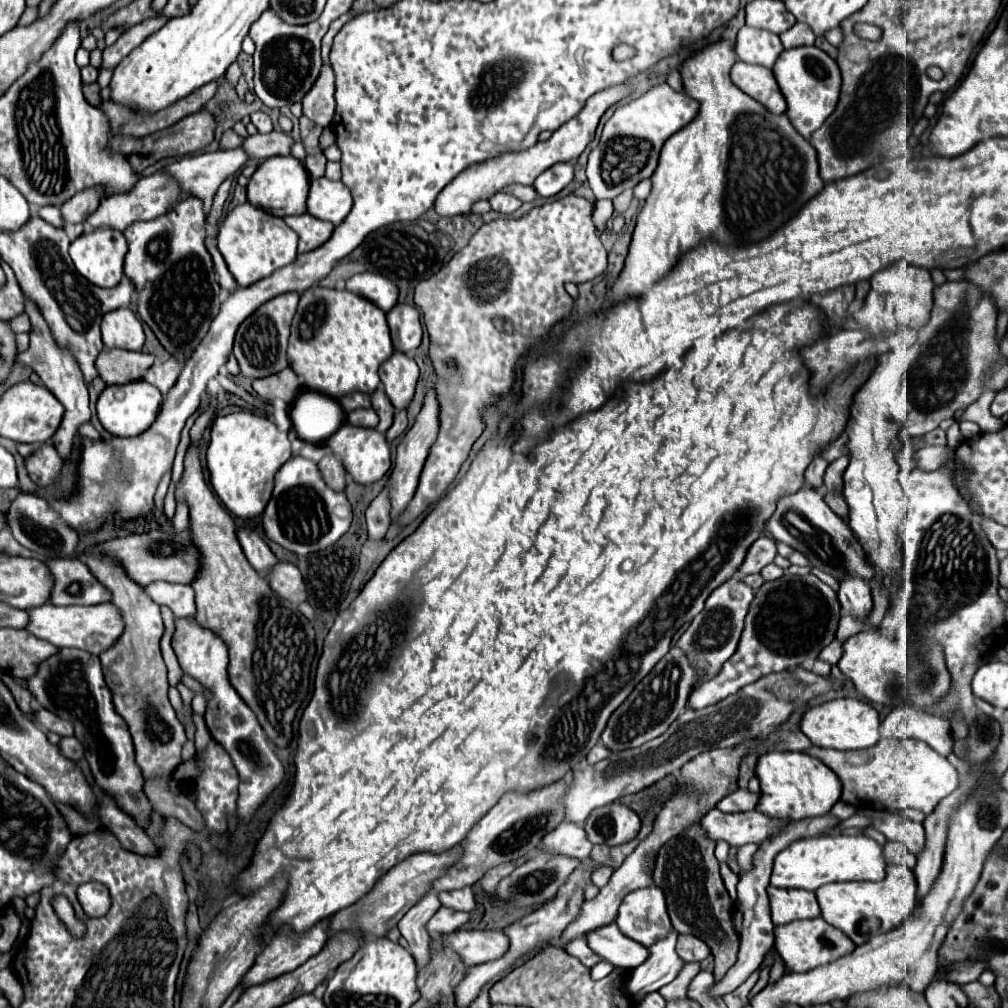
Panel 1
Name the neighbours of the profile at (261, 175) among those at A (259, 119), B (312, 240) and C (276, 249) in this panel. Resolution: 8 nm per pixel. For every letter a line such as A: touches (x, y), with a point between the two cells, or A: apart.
A: apart
B: touches (293, 215)
C: touches (264, 210)

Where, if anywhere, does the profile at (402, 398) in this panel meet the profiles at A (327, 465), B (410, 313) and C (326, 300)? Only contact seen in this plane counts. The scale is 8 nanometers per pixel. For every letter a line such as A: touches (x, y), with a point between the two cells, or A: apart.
A: apart
B: touches (403, 353)
C: touches (380, 366)

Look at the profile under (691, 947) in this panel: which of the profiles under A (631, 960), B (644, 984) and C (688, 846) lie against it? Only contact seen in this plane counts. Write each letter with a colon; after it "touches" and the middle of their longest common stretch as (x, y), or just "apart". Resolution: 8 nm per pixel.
A: apart
B: touches (676, 950)
C: touches (697, 937)

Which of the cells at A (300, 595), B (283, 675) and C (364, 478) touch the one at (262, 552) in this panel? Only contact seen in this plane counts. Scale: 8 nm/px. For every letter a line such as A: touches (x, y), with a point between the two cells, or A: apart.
A: touches (272, 568)
B: touches (246, 556)
C: apart

